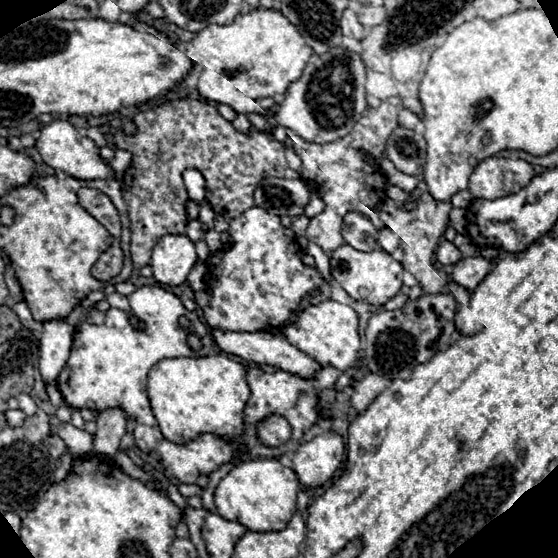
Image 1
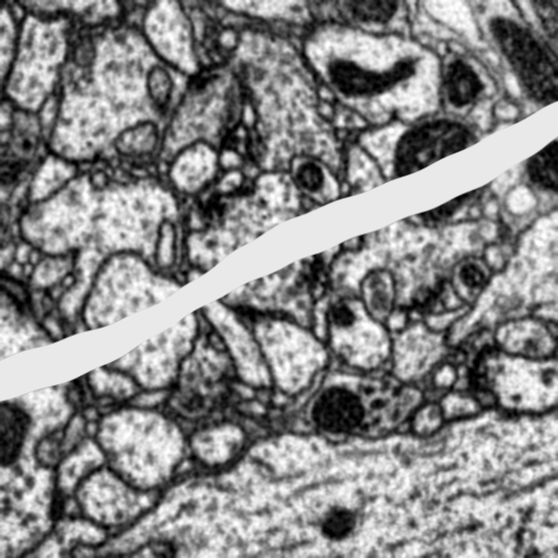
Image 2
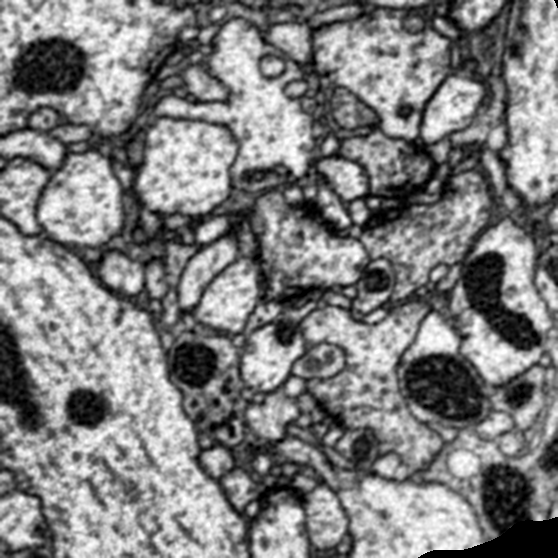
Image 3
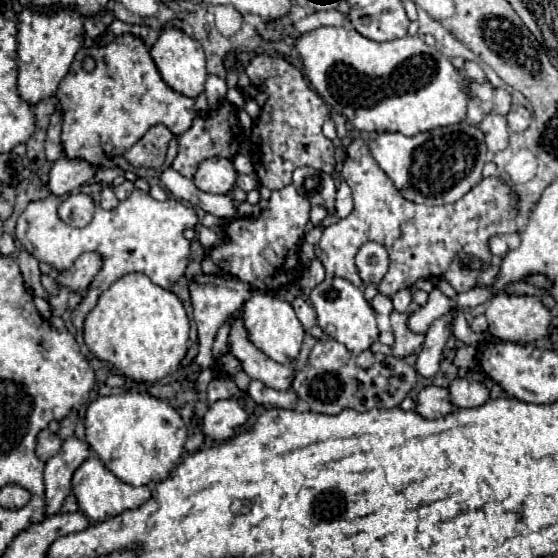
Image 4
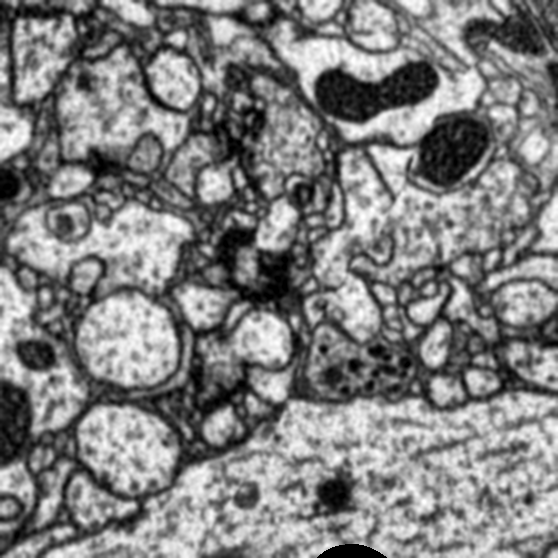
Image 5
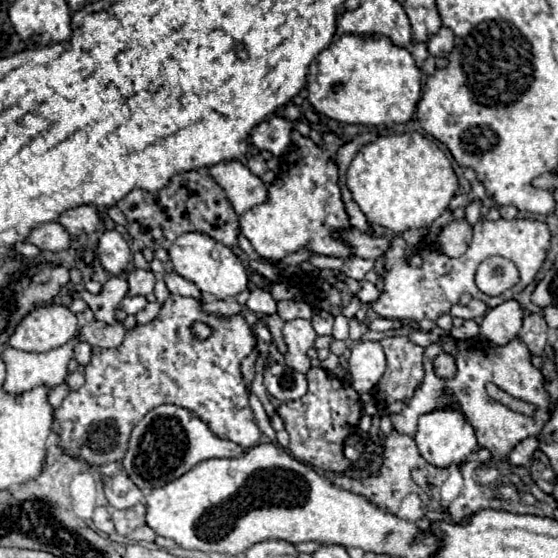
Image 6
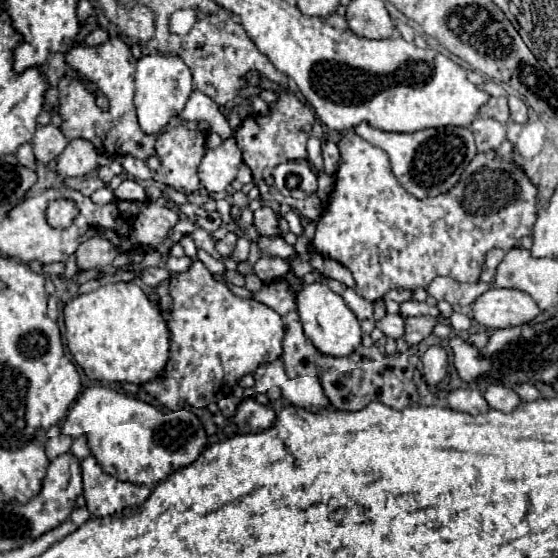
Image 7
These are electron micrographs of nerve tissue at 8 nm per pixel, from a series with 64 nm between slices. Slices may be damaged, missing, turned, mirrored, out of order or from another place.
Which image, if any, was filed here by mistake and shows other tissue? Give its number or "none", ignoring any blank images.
none

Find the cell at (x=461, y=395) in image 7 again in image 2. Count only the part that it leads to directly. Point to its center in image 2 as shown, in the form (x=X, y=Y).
(x=427, y=421)

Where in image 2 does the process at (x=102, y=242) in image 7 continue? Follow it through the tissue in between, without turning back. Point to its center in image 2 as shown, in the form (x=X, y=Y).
(x=51, y=271)

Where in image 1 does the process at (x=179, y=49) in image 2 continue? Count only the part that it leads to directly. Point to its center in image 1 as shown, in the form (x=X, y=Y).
(x=63, y=147)

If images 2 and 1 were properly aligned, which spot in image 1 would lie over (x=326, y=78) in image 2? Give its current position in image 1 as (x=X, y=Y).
(x=226, y=102)

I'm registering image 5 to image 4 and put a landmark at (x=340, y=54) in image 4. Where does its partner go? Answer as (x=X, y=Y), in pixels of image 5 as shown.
(x=334, y=66)

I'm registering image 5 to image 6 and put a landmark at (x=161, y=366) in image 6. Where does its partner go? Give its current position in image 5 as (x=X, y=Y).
(x=425, y=225)

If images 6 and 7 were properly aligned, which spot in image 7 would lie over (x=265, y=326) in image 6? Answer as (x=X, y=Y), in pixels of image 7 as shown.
(x=296, y=241)

